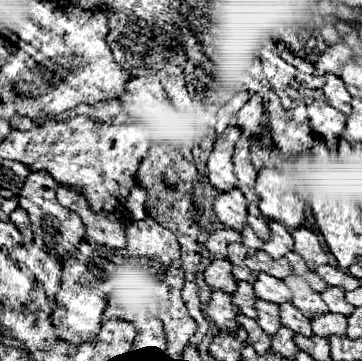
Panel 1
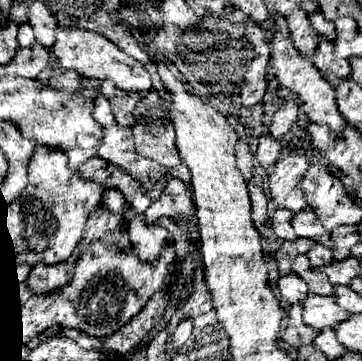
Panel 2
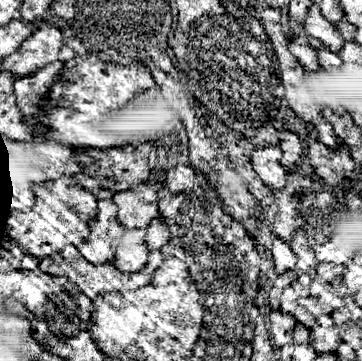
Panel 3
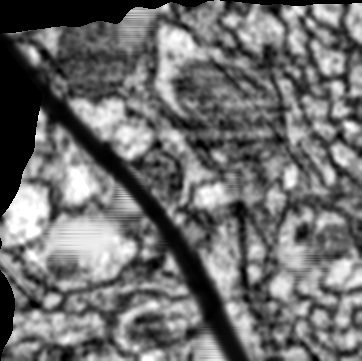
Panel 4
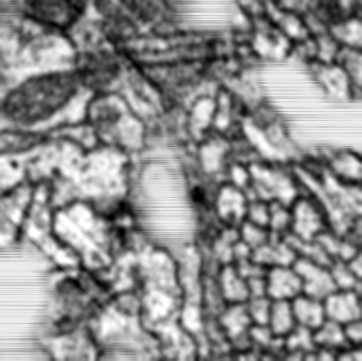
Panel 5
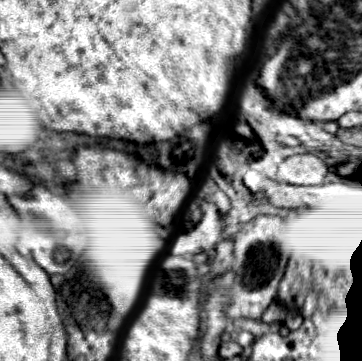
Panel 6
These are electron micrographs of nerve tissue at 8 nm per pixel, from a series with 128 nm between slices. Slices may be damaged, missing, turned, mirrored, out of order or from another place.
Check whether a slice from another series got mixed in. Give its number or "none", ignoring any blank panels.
6

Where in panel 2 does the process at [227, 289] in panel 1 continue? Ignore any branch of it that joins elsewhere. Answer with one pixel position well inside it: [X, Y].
[293, 289]

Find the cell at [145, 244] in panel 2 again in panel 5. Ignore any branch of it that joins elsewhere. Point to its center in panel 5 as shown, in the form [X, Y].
[78, 225]

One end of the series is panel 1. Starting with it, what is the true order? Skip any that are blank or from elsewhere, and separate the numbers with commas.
1, 5, 3, 4, 2

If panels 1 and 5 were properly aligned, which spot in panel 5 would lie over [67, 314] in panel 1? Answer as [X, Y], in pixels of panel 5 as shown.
[66, 336]

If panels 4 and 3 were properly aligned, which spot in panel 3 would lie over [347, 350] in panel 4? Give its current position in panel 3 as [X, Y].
[330, 321]

